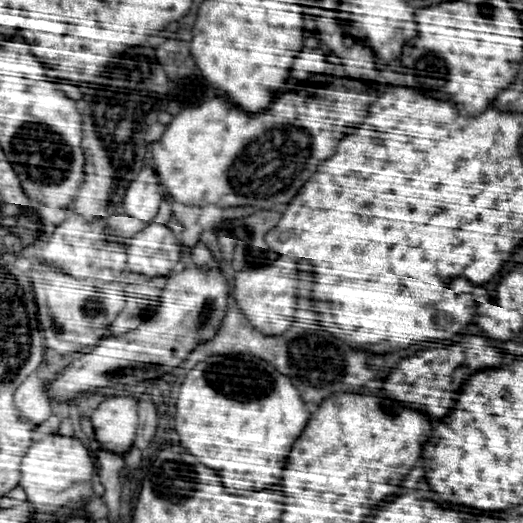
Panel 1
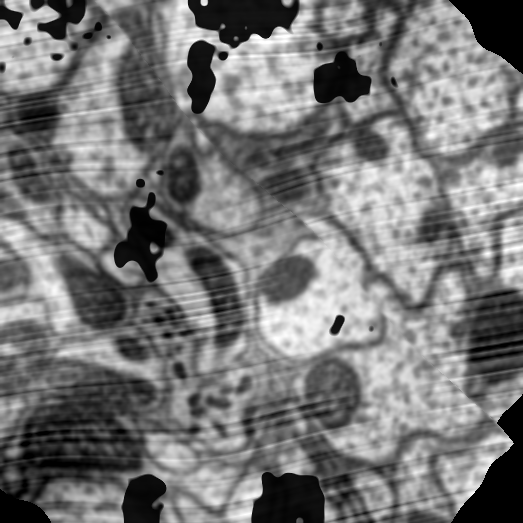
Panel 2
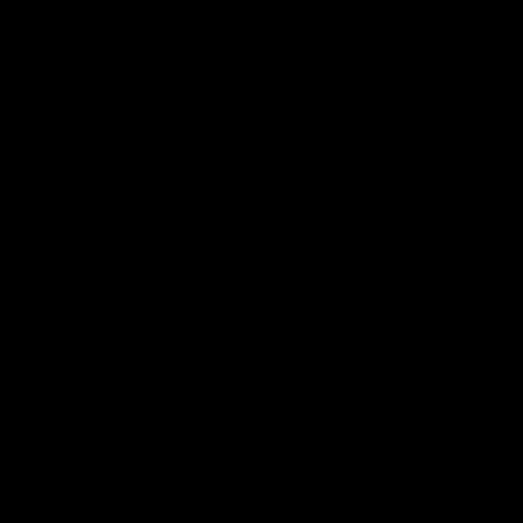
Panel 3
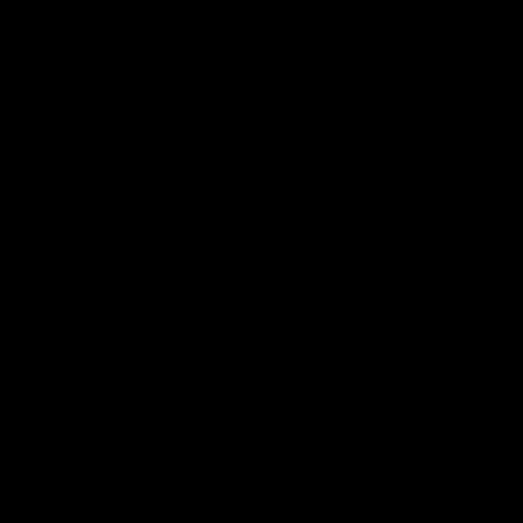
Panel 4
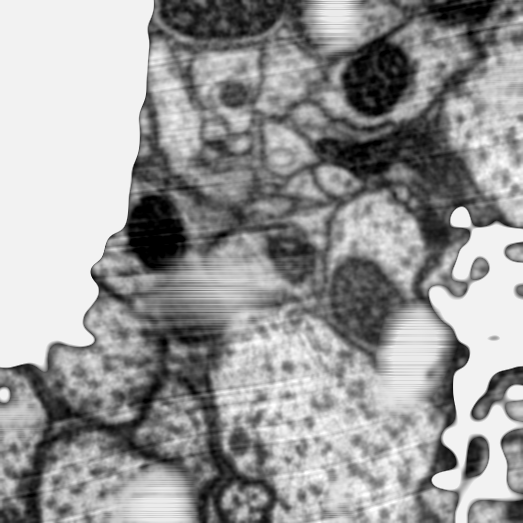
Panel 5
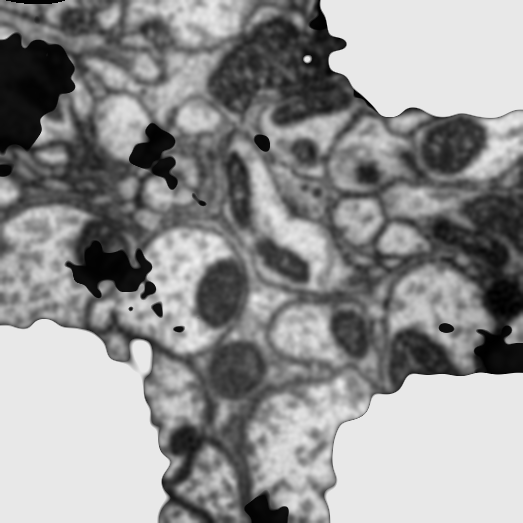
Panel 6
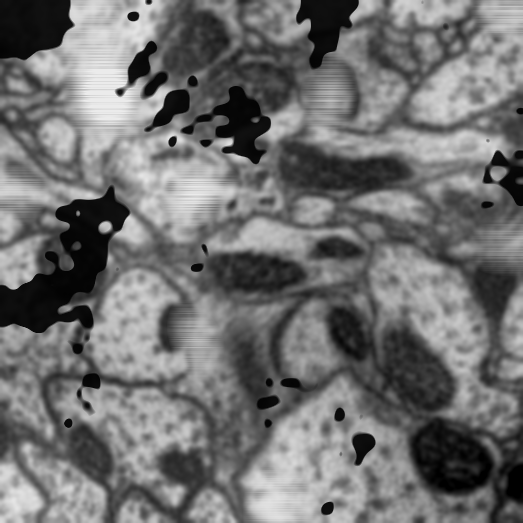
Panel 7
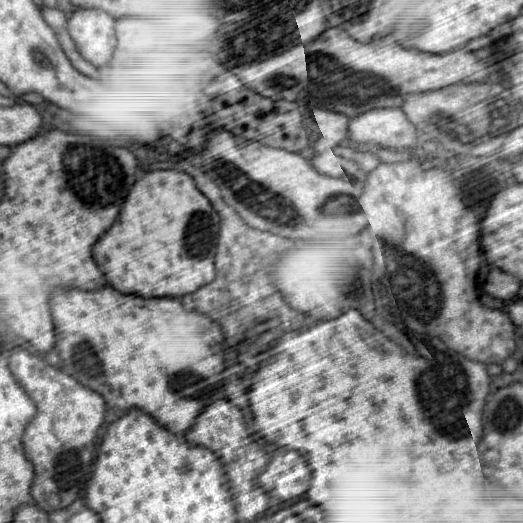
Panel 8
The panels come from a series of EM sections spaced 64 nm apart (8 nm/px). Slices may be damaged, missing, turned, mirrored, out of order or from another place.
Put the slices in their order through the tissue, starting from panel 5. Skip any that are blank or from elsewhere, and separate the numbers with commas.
5, 1, 6, 2, 8, 7

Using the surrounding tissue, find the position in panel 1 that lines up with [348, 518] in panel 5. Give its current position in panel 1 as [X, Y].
[481, 196]

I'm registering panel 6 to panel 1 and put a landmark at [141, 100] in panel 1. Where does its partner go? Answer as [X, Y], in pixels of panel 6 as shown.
[496, 247]

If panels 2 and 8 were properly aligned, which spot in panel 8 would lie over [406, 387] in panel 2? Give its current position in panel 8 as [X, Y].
[35, 229]

